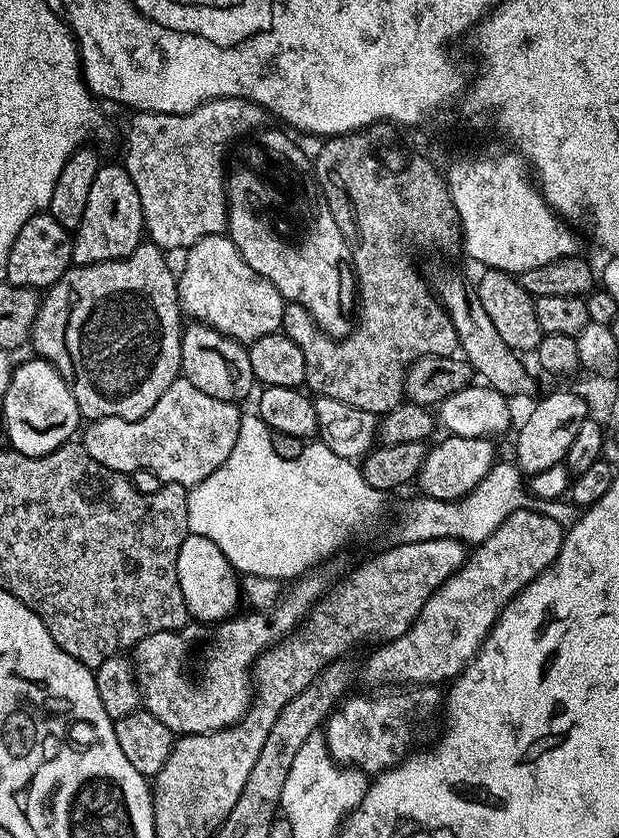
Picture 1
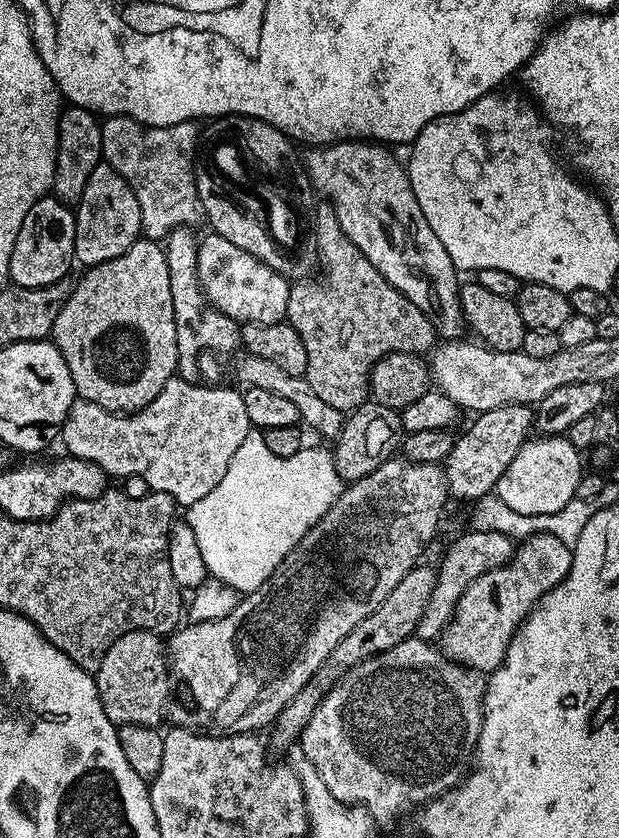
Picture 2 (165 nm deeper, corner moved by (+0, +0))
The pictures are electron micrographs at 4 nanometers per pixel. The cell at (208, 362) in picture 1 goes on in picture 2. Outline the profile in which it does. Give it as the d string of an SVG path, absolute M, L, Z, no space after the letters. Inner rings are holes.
M188 226L173 228L167 233L166 239L162 244L166 254L166 266L170 270L170 298L174 298L174 318L176 321L179 321L176 345L180 355L178 376L182 380L185 376L192 376L193 357L195 356L196 348L199 348L200 344L209 343L212 348L218 348L222 345L230 345L231 340L238 336L237 321L230 319L224 312L217 311L212 313L213 315L208 315L210 300L205 295L198 270L200 245L198 236L195 236L192 231L193 229Z

